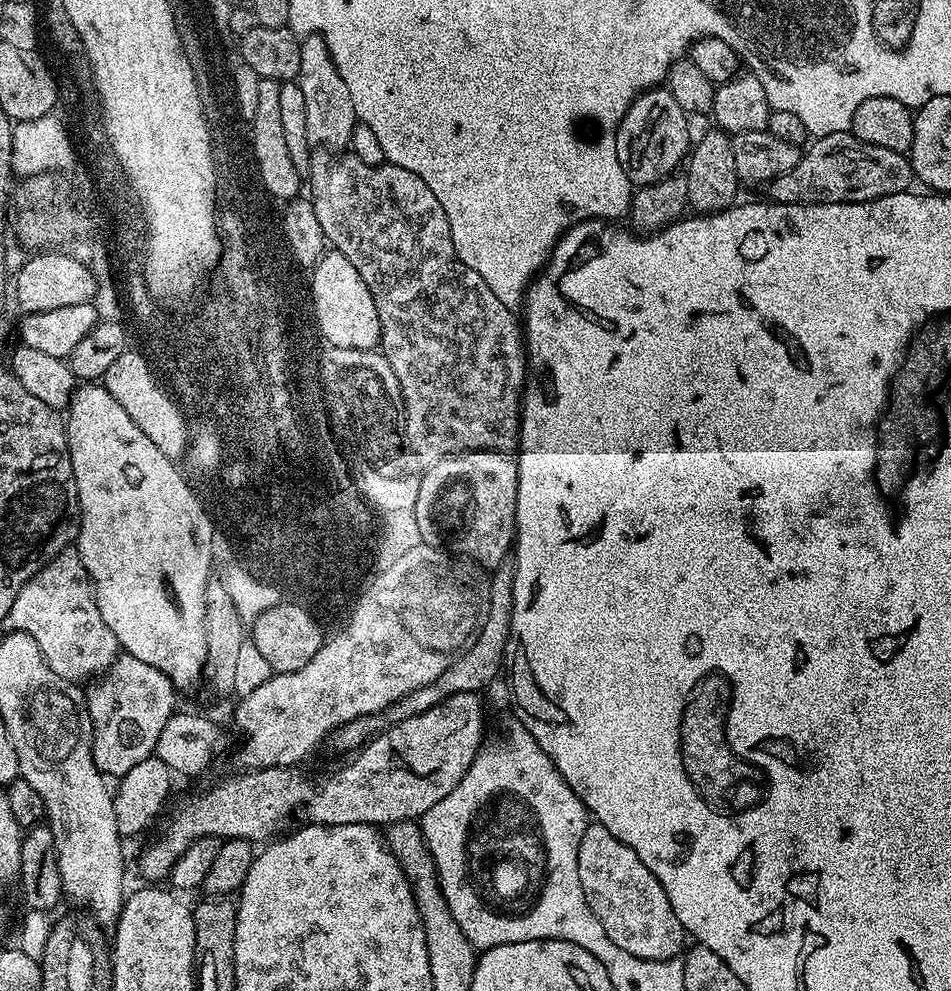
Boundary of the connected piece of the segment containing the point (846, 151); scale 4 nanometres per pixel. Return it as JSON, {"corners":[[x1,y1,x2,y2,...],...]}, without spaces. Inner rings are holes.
{"corners":[[851,131,818,136,811,141,812,145,803,149,798,166,778,178,769,180,766,185,767,199,774,204,857,204,867,200,877,200,890,194,907,192,913,187,911,159,898,150,886,150,886,146,874,146,862,142]]}

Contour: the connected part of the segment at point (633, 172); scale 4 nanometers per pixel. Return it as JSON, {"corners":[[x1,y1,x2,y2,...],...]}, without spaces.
{"corners":[[657,86,640,93,620,120,620,128,616,131,616,153,622,170,626,170,626,178,633,186,653,184,664,176,673,175,676,168,685,163,690,152,688,140,689,117,674,102,667,87]]}

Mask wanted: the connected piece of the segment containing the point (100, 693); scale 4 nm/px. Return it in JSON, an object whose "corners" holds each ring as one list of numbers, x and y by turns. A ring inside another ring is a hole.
{"corners":[[127,654,117,656,108,671,103,673,92,686,92,689,87,689,86,699,88,713,92,719,94,762,105,777,119,778,126,774,126,770,138,766,138,762,142,762,155,753,158,734,162,734,162,726,166,726,172,713,177,711,178,690,170,682,170,678,166,678,166,674,162,674,162,670,158,670,154,666,146,666,146,662,138,662,138,658]]}

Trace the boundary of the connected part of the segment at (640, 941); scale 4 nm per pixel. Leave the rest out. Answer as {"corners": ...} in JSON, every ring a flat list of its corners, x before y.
{"corners":[[589,823,586,834,582,834,582,846,578,846,578,863,584,889,588,891,588,899,591,901,590,910,601,922,613,944,640,960,674,960,685,951,686,933,682,922,678,922,678,914,674,914,674,906,670,906,670,898,666,898,666,890,662,890,662,882,650,874,646,862,638,858,630,845,614,838,606,826]]}

